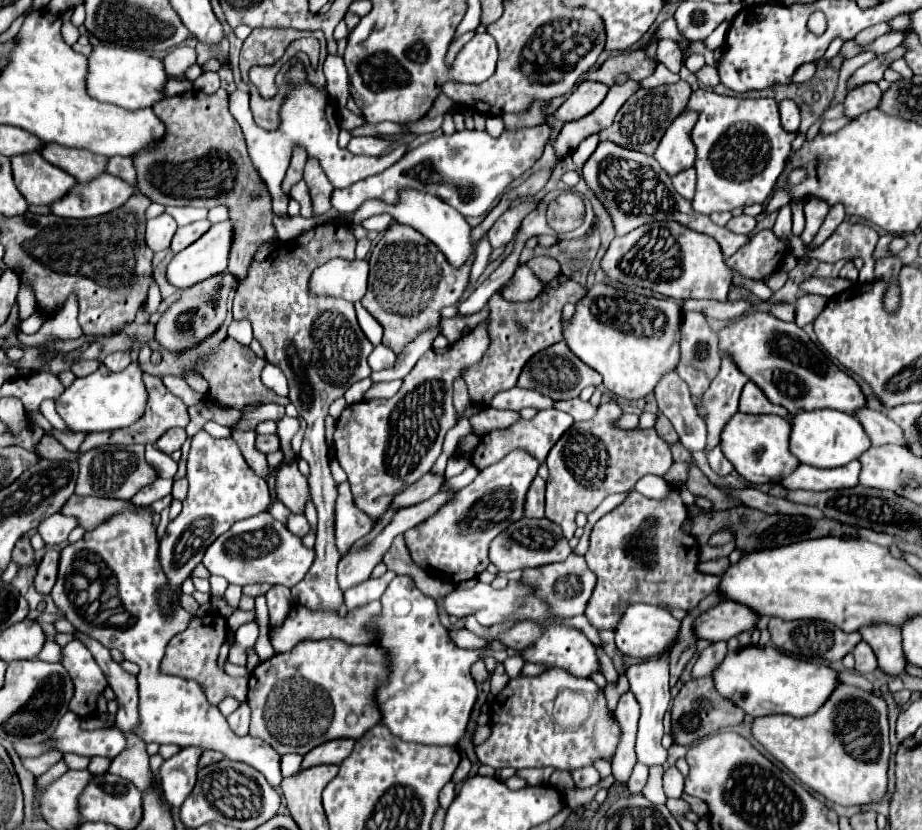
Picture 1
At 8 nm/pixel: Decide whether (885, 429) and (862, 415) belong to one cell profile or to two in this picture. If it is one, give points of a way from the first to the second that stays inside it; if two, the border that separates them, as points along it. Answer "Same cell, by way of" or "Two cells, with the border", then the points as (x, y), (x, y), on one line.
Same cell, by way of (883, 423)

